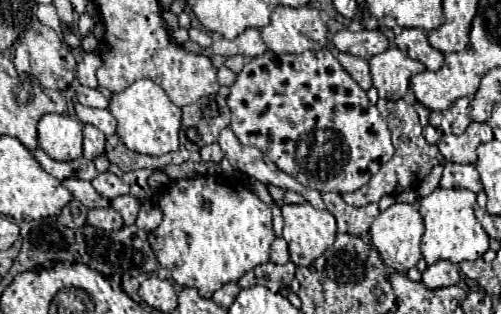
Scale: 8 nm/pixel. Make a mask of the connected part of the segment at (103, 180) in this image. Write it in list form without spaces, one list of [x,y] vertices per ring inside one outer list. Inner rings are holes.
[[[104,172],[104,174],[98,174],[94,180],[92,180],[92,186],[96,188],[96,192],[108,200],[114,200],[116,196],[122,196],[122,194],[128,194],[128,184],[118,178],[116,174],[110,174],[110,172]]]

